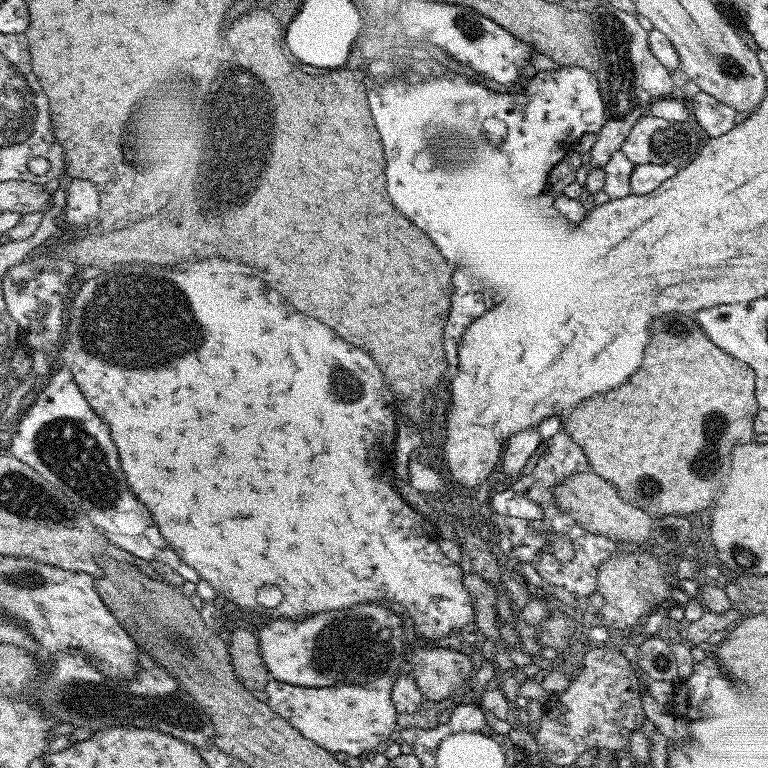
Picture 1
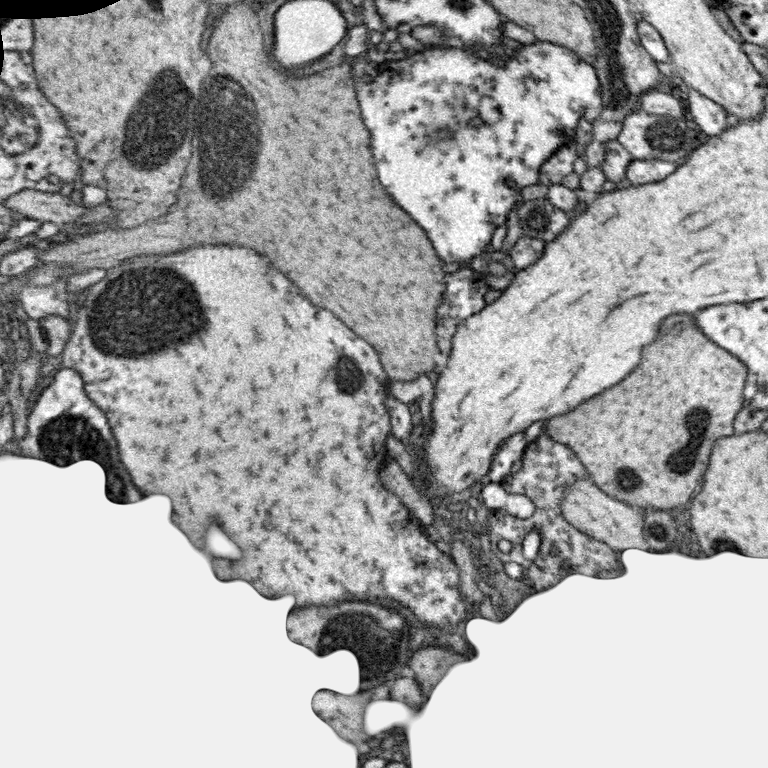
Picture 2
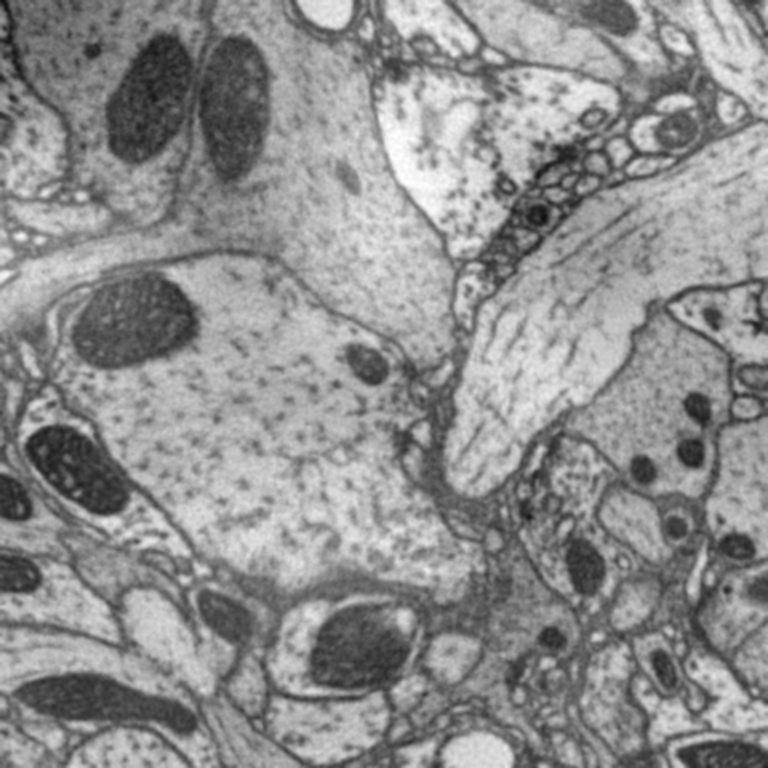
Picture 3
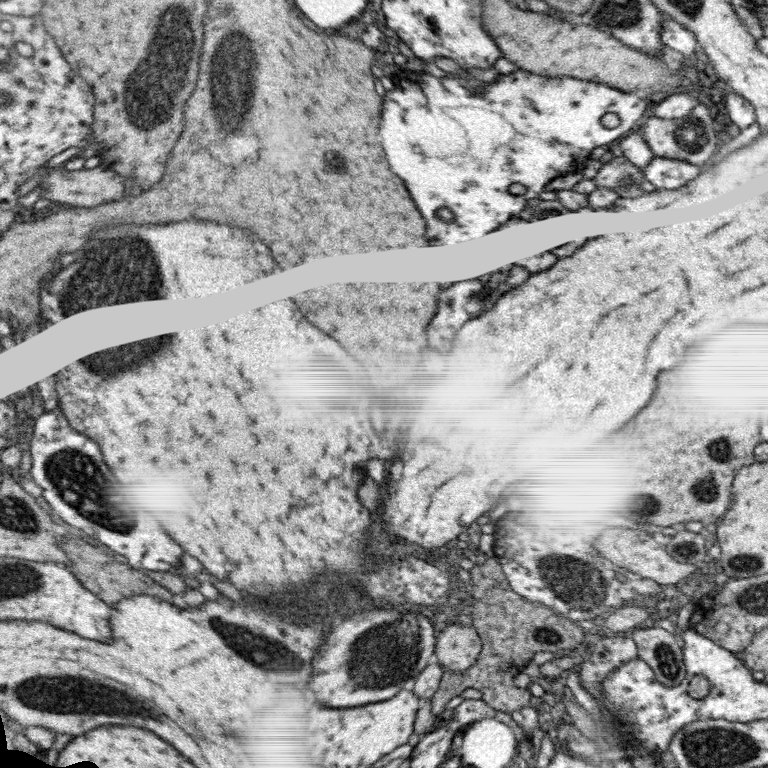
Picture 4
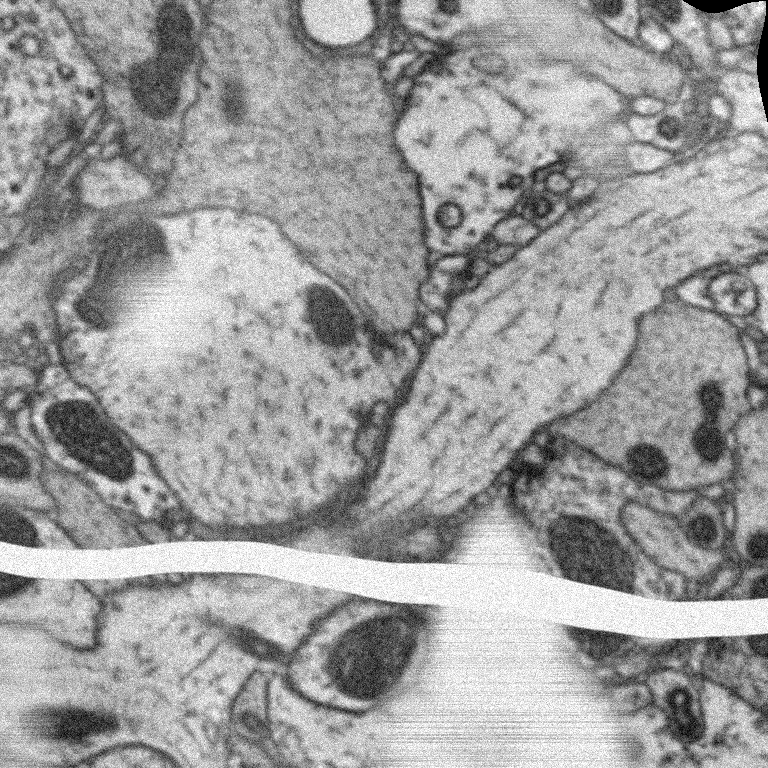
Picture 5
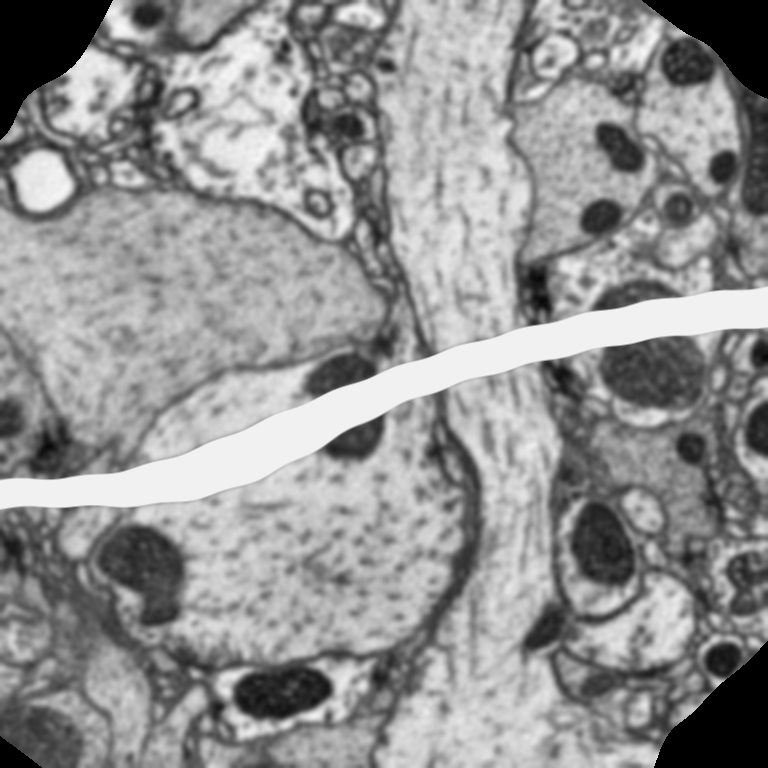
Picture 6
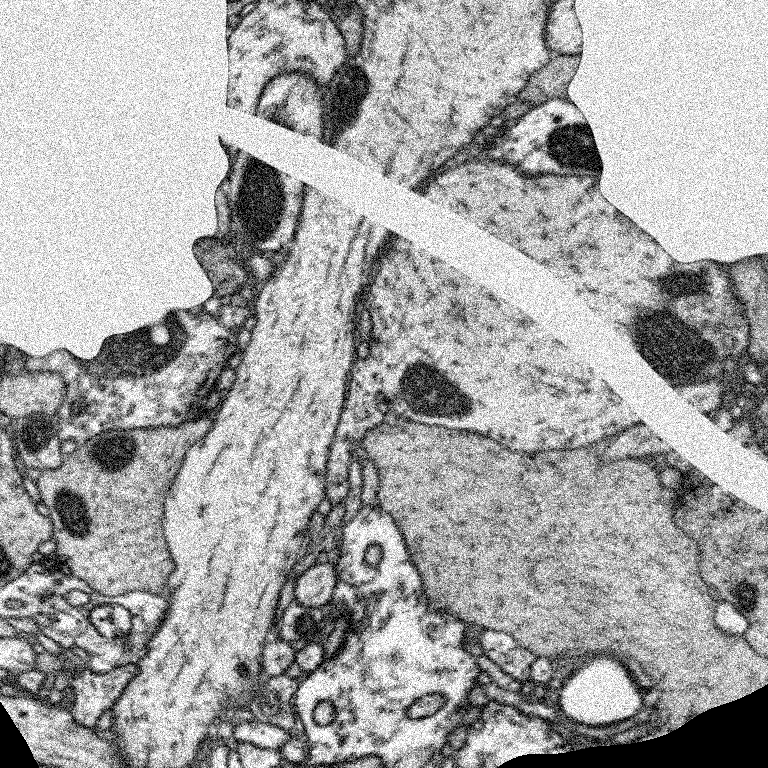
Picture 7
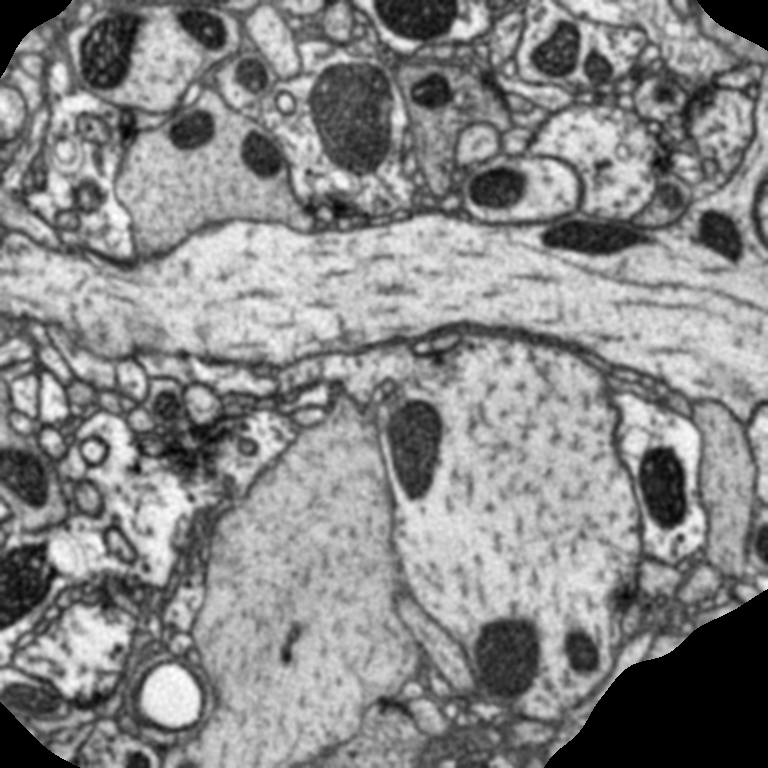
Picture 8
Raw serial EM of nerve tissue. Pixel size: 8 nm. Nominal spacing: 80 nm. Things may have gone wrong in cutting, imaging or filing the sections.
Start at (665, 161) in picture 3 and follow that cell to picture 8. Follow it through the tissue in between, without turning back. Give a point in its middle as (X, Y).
(53, 408)

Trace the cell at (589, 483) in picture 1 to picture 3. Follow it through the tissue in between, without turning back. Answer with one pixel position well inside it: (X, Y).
(638, 522)

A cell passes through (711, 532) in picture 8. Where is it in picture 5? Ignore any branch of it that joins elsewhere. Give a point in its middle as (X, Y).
(102, 531)

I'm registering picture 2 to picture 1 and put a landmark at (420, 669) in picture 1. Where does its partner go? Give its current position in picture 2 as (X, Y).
(417, 675)

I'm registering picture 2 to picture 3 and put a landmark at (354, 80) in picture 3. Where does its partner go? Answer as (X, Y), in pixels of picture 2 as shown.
(341, 97)

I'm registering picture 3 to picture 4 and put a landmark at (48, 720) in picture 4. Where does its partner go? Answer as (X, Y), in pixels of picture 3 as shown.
(56, 726)

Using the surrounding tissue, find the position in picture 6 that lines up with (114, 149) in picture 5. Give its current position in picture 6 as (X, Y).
(50, 520)

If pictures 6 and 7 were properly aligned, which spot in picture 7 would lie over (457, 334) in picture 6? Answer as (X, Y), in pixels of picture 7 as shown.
(312, 380)

